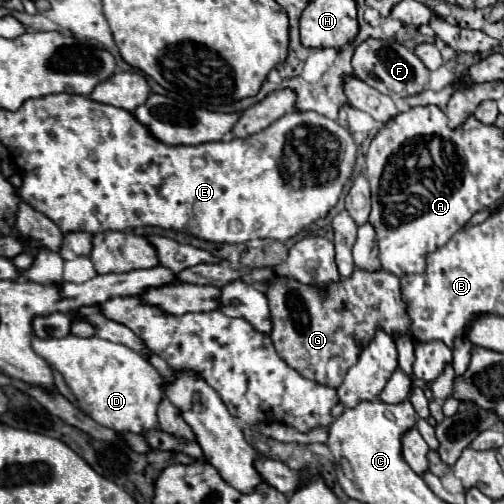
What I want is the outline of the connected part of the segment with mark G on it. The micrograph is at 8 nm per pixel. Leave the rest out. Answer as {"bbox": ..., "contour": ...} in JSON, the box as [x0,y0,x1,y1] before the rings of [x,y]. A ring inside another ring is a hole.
{"bbox":[266,270,410,388],"contour":[[[356,270],[350,278],[342,278],[338,284],[332,284],[326,298],[322,298],[316,288],[304,286],[292,278],[274,278],[268,284],[266,296],[270,304],[270,314],[272,314],[270,338],[280,358],[304,378],[316,384],[324,384],[328,388],[340,386],[348,368],[356,364],[356,358],[360,356],[362,346],[366,346],[374,338],[376,326],[382,326],[390,336],[396,336],[400,332],[408,332],[408,324],[410,324],[402,302],[402,294],[400,294],[400,280],[386,270],[380,270],[380,272]]]}

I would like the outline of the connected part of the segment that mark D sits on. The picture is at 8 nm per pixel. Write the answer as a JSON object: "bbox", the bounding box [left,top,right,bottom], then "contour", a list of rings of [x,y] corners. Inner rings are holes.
{"bbox":[34,338,164,434],"contour":[[[34,338],[34,350],[52,364],[74,392],[80,408],[98,424],[116,432],[144,434],[144,430],[158,428],[156,408],[164,398],[164,380],[158,370],[138,352],[124,344],[114,344],[102,338],[66,338],[42,340]]]}

